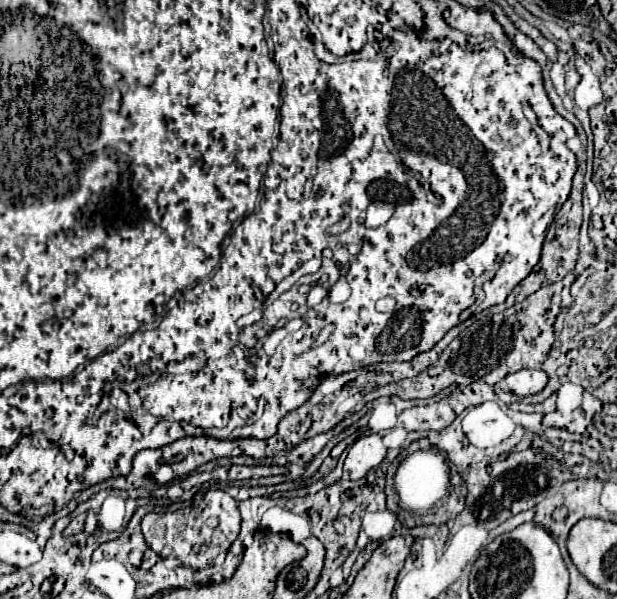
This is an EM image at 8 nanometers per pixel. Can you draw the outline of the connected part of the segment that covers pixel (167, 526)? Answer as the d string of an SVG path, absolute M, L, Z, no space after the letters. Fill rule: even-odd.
M208 490L208 494L204 494L200 502L188 508L164 514L146 514L140 526L146 544L156 554L160 554L162 558L174 556L182 566L190 570L204 570L218 560L224 560L224 556L228 554L232 542L240 532L240 512L238 502L230 494L226 494L224 490Z

